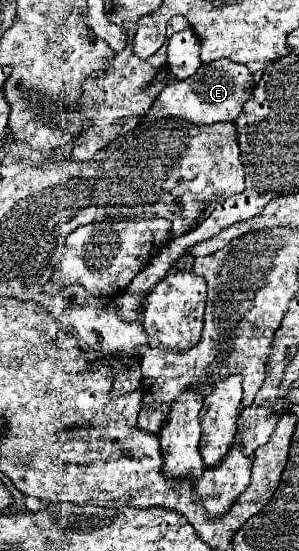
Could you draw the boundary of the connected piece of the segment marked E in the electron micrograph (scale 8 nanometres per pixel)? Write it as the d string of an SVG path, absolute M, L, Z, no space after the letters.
M218 58L210 64L202 64L194 76L186 80L170 82L154 100L152 108L144 120L156 120L164 116L184 118L192 124L214 124L214 122L234 122L244 108L244 102L250 98L256 82L250 70L244 64L232 62L228 58Z

